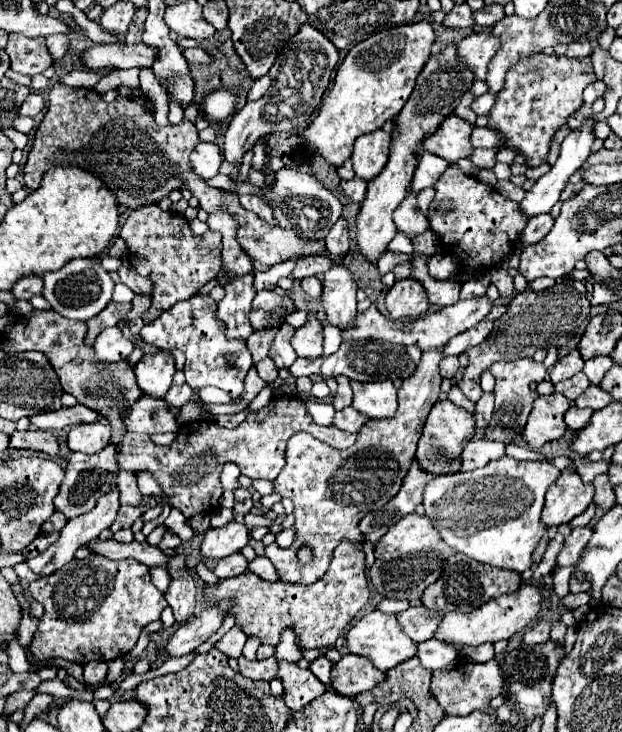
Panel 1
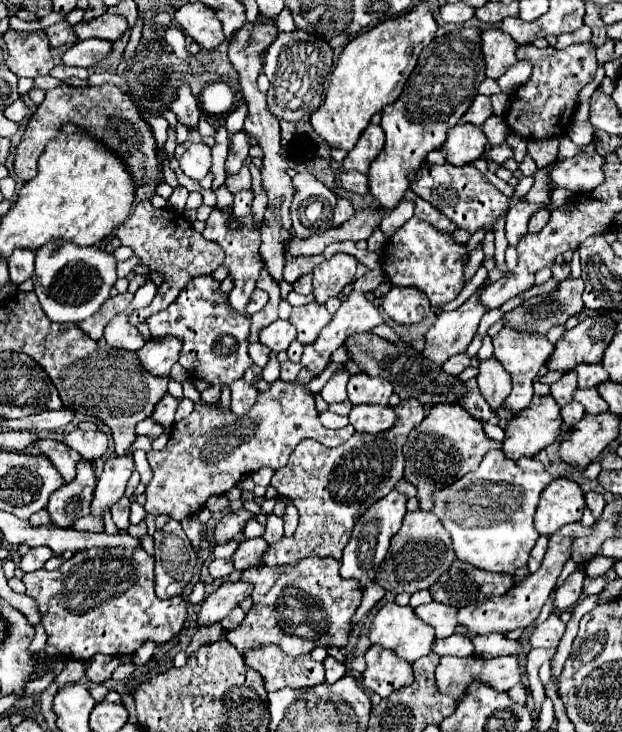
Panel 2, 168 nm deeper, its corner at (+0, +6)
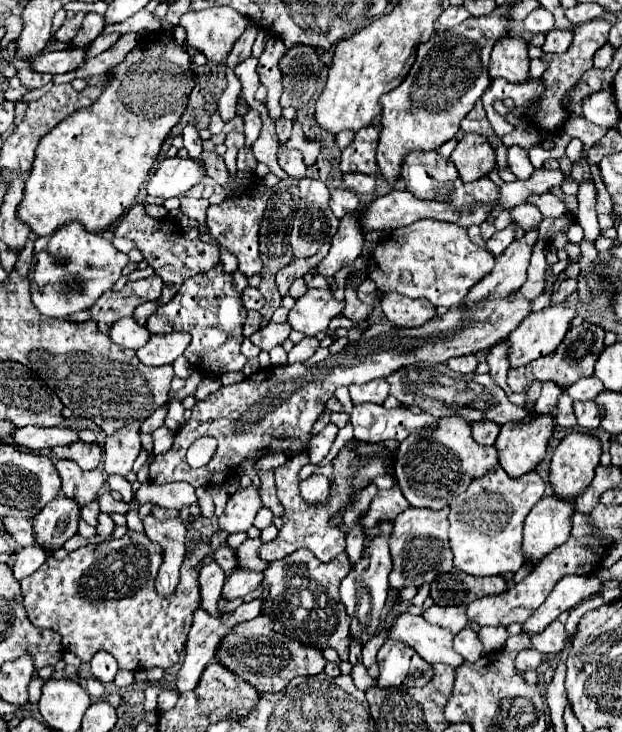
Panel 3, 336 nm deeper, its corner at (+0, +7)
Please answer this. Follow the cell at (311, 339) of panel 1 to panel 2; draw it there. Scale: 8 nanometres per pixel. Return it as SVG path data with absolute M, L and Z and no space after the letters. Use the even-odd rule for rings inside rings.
M310 302L306 306L298 306L298 308L292 308L292 314L290 314L290 322L296 326L298 330L298 336L296 340L302 342L302 344L312 344L316 342L320 330L330 322L330 314L326 312L324 306L316 304L316 302Z

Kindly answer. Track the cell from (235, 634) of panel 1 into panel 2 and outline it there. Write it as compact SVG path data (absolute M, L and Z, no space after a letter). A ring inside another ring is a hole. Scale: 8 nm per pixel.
M236 606L220 624L222 624L226 630L234 630L234 628L238 628L238 626L242 624L242 620L244 620L244 612L242 612L240 606Z

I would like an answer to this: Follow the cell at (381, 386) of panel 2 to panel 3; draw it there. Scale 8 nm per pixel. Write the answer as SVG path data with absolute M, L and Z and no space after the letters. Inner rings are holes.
M376 379L364 385L350 385L350 397L354 405L360 405L360 403L382 405L384 399L388 397L388 383L386 379Z

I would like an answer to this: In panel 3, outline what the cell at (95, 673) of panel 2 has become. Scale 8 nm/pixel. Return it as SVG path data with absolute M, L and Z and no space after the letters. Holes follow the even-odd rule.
M98 651L94 657L92 657L92 675L102 681L102 683L112 683L114 681L114 675L118 671L118 665L116 665L116 659L106 653L106 651Z

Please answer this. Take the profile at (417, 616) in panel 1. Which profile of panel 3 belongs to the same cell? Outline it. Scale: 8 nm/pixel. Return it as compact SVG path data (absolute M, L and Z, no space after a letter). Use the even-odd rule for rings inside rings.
M432 605L424 613L424 619L428 623L436 623L436 625L448 627L452 633L460 633L468 625L468 615L466 615L466 607L464 605L458 605L458 607Z

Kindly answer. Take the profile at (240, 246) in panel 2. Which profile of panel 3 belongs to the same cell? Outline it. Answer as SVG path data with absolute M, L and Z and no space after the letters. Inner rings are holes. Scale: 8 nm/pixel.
M254 179L254 183L260 183L256 197L238 195L238 197L230 197L228 201L224 201L220 205L210 205L208 219L206 219L210 235L222 247L226 247L230 253L234 253L238 257L240 271L246 273L246 277L262 271L262 261L260 261L260 253L258 253L258 231L260 231L260 223L264 217L268 197L270 197L270 189L262 183L262 179Z

